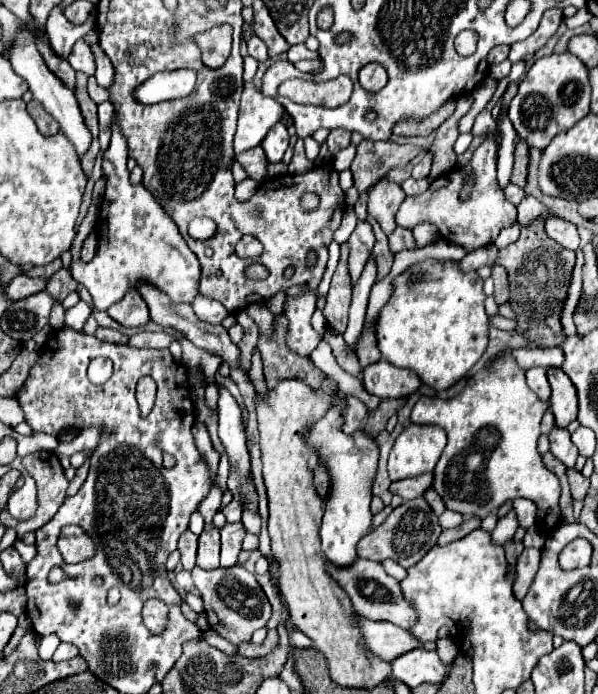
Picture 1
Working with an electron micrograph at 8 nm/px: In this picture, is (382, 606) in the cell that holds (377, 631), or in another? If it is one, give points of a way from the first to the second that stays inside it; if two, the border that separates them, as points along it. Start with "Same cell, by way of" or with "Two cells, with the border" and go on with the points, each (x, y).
Two cells, with the border (360, 617), (367, 618), (367, 620), (374, 620), (375, 622), (390, 622), (391, 624), (395, 624), (395, 626), (400, 626), (403, 630), (409, 631)

